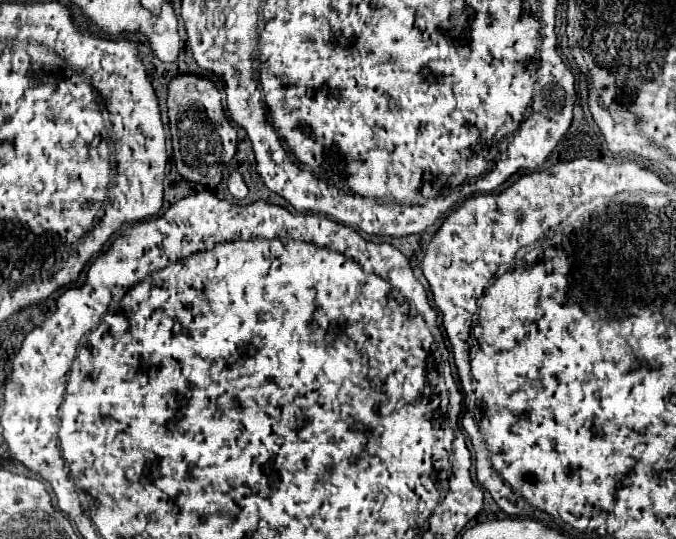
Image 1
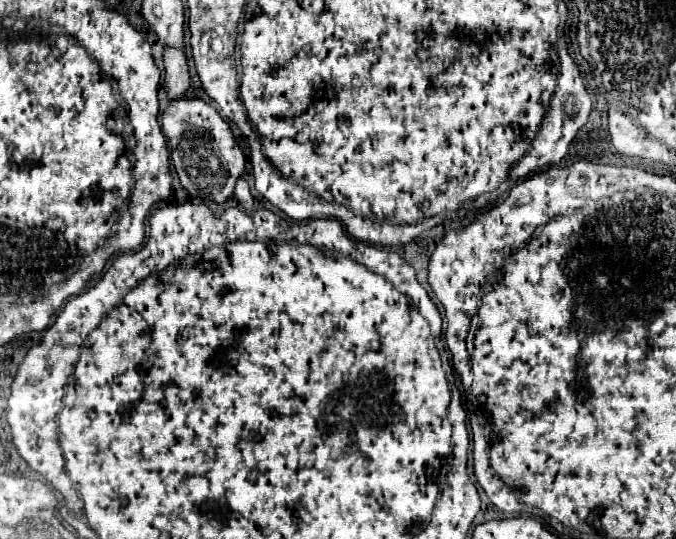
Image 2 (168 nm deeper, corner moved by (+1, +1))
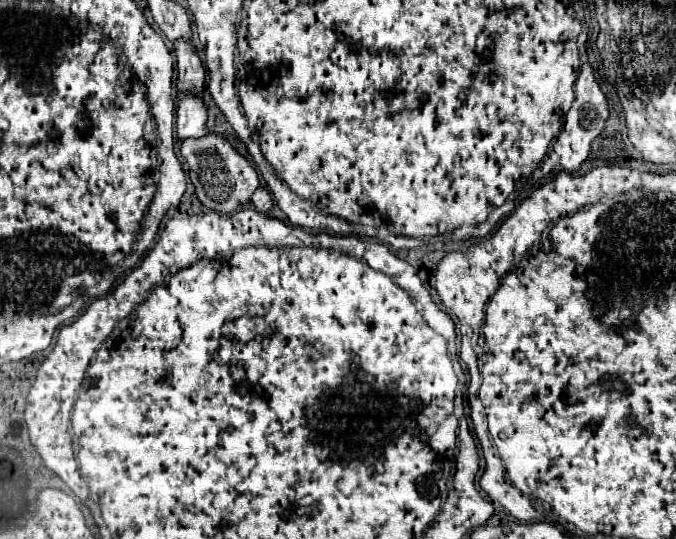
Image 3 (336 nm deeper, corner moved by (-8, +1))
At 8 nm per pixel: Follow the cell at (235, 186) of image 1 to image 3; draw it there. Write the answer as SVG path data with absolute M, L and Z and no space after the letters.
M258 188L252 196L252 204L258 212L268 212L272 208L272 198L268 196L268 192L264 188Z

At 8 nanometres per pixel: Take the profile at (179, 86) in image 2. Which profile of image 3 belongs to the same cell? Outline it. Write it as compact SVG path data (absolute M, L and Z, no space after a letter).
M176 92L178 110L176 110L176 126L178 140L198 138L206 134L206 106L200 96L190 96L190 92Z

